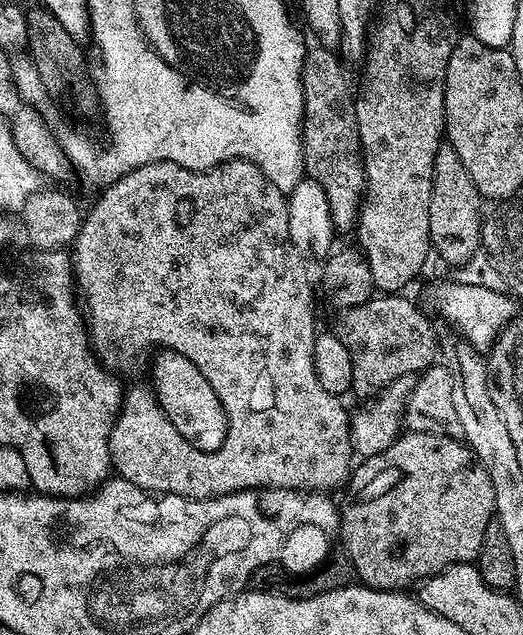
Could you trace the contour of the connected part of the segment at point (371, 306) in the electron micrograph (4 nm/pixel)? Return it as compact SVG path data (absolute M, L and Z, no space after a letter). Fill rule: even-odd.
M372 297L360 307L342 312L343 320L337 326L337 334L353 357L356 392L379 393L399 381L395 379L402 375L426 372L435 359L435 351L437 355L435 331L426 315L409 300L399 298L403 297Z

